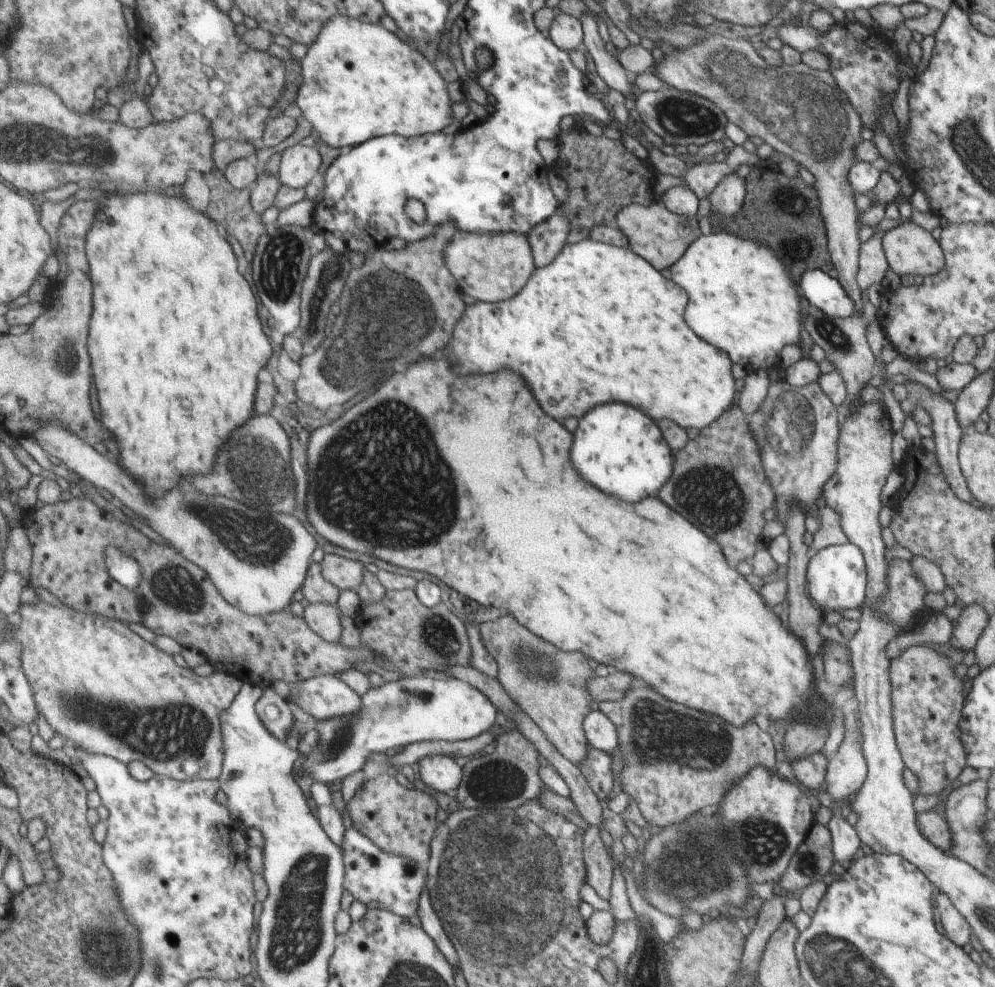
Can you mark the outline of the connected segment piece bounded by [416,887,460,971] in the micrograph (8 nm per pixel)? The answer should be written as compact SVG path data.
M425 887L422 889L422 894L418 901L416 914L419 917L420 928L435 940L435 944L443 952L444 958L448 963L452 963L453 971L460 968L457 954L441 927L439 918L431 908Z

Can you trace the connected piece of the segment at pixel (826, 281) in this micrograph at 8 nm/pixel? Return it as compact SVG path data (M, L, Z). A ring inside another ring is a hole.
M813 269L801 275L798 287L807 302L829 318L849 317L855 312L855 306L848 292L841 290L837 281L829 278L825 272Z

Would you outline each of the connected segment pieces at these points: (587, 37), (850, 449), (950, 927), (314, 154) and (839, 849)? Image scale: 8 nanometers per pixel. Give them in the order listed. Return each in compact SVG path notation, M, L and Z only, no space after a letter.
M588 15L579 16L579 20L583 27L581 47L584 47L591 56L594 71L609 89L617 91L625 99L631 97L632 77L618 64L609 45L601 40L601 36L597 33L596 22Z
M883 401L863 403L857 412L851 412L839 429L836 446L837 464L835 474L821 488L823 502L839 516L839 526L846 540L861 550L865 562L865 598L863 606L871 606L879 596L885 594L887 566L883 548L887 534L879 525L877 514L881 510L881 488L893 467L891 462L891 422Z
M937 892L935 896L935 910L941 926L943 934L953 942L954 946L963 947L969 943L969 935L971 928L965 922L965 918L959 914L949 900L942 894Z
M309 143L293 145L281 153L280 182L289 188L307 188L321 170L321 154Z
M830 809L833 817L826 827L832 832L832 858L836 872L851 863L862 847L854 828L847 824L844 816L836 809Z

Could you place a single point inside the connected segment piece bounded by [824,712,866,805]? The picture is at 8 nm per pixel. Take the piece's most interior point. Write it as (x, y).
(846, 771)

